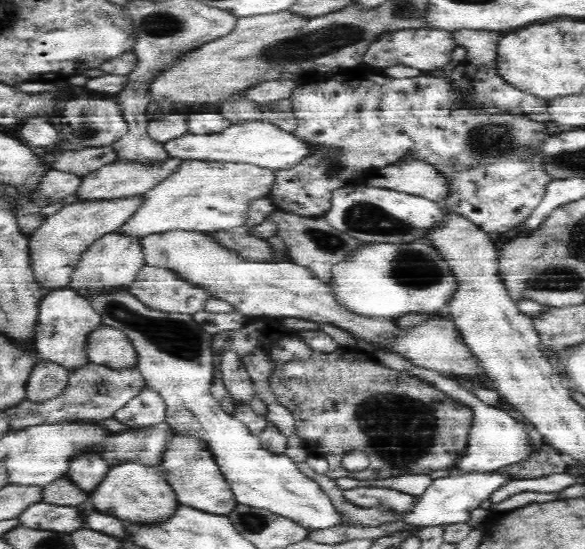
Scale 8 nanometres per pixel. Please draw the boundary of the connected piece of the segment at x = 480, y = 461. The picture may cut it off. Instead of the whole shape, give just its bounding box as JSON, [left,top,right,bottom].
[403,367,534,478]

